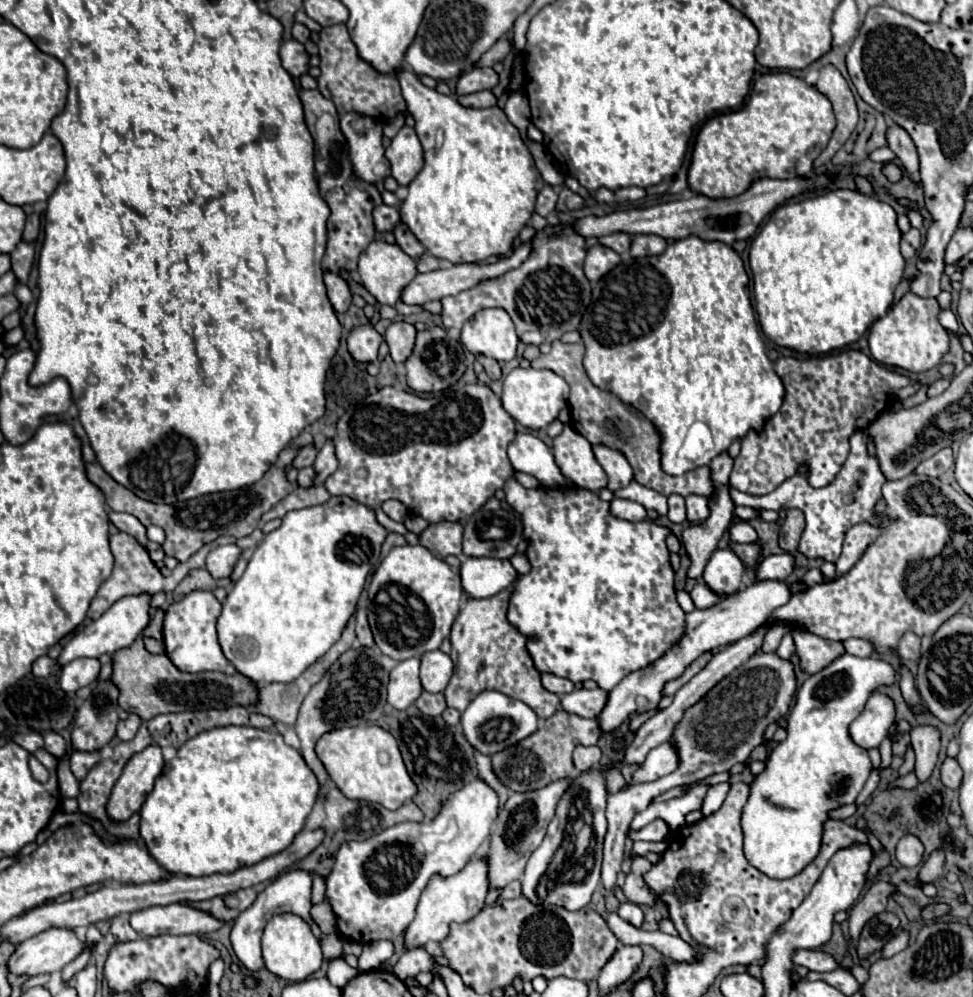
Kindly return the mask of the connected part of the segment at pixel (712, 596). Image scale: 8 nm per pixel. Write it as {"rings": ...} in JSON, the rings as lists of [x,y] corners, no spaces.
{"rings":[[[699,582],[699,584],[691,590],[691,598],[693,598],[693,602],[695,602],[695,608],[711,608],[713,604],[717,604],[717,602],[721,600],[721,596],[717,596],[715,592],[711,592],[705,582]]]}

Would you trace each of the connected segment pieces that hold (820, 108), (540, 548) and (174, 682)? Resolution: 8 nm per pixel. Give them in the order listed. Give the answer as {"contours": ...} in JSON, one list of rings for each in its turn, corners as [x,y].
{"contours":[[[[787,72],[763,74],[759,80],[755,80],[749,100],[743,108],[735,112],[717,114],[701,126],[695,138],[691,166],[687,174],[689,188],[697,194],[719,200],[719,198],[729,198],[745,192],[745,188],[749,188],[749,184],[757,178],[805,176],[811,172],[813,160],[823,152],[825,144],[829,142],[833,128],[835,128],[833,108],[829,100],[825,100],[825,96],[817,92],[817,88],[807,86],[801,78],[795,78]]],[[[509,478],[503,486],[503,492],[505,492],[505,500],[507,504],[521,514],[521,522],[523,522],[523,538],[527,540],[527,550],[525,550],[525,556],[531,564],[531,572],[529,574],[521,574],[517,576],[515,584],[513,584],[513,590],[511,590],[511,598],[509,598],[509,610],[507,610],[507,620],[513,628],[517,628],[517,632],[521,632],[523,636],[529,636],[529,634],[535,634],[539,640],[537,642],[531,642],[527,640],[527,652],[529,656],[533,658],[533,664],[539,672],[549,672],[549,674],[555,674],[555,676],[561,676],[561,678],[567,678],[567,680],[573,680],[573,684],[581,684],[581,682],[587,682],[587,680],[593,680],[597,682],[597,686],[605,692],[611,692],[625,676],[629,676],[631,672],[635,670],[641,670],[649,664],[653,664],[655,660],[659,660],[661,656],[667,654],[667,650],[671,650],[675,644],[681,642],[683,634],[685,634],[685,612],[681,610],[679,602],[677,602],[677,596],[675,596],[675,582],[673,582],[673,568],[671,568],[671,562],[669,562],[669,548],[667,548],[667,536],[671,534],[671,528],[667,526],[659,526],[651,520],[643,520],[643,522],[629,522],[629,520],[621,520],[617,516],[611,514],[609,510],[609,502],[601,500],[595,492],[589,492],[589,490],[581,490],[581,488],[575,488],[575,486],[565,486],[565,488],[525,488],[521,486],[515,478]]],[[[139,636],[129,648],[121,648],[113,654],[113,686],[119,688],[119,706],[125,712],[137,714],[141,720],[151,720],[159,714],[171,712],[197,712],[209,708],[229,708],[229,706],[247,706],[257,700],[257,690],[251,682],[241,676],[227,676],[221,672],[199,672],[187,674],[177,670],[165,654],[149,654]]]]}

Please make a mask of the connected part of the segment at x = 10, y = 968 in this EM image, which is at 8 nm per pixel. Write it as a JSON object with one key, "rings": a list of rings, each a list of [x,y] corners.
{"rings":[[[49,928],[25,942],[21,942],[7,962],[7,972],[15,976],[39,976],[63,970],[79,952],[83,950],[83,942],[69,928]]]}

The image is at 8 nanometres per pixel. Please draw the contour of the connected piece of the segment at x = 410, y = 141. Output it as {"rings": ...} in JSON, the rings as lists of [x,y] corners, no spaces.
{"rings":[[[403,126],[393,138],[391,146],[385,150],[385,156],[391,162],[393,178],[401,186],[407,186],[423,168],[423,148],[415,128]]]}

